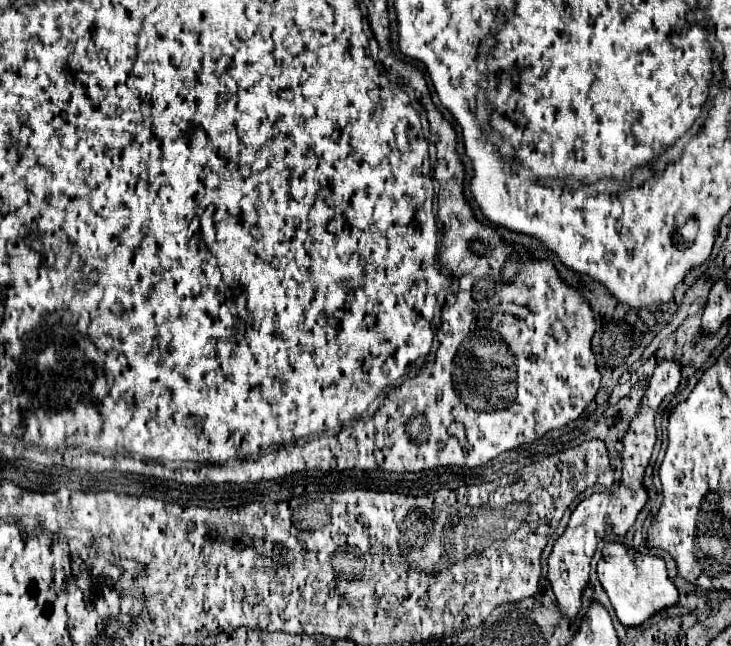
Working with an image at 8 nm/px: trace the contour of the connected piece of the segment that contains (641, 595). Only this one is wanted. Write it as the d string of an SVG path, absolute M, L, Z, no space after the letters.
M605 543L601 561L597 565L597 577L603 585L617 619L623 625L641 625L655 611L671 607L677 603L677 589L667 575L665 561L661 557L643 555L623 543Z

